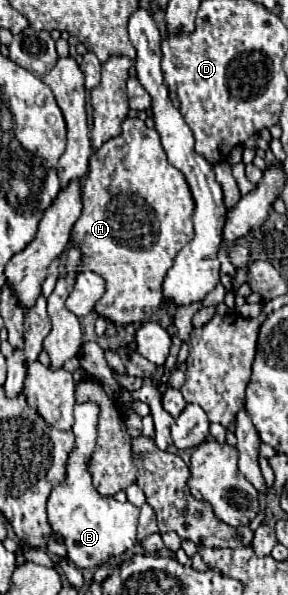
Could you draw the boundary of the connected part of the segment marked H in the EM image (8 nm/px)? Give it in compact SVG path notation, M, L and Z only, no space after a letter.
M127 118L123 132L107 140L89 160L89 174L81 188L83 212L73 226L73 242L81 246L83 268L105 280L105 294L95 310L115 324L141 324L161 306L161 282L177 252L193 240L193 196L183 174L169 164L155 128L147 128L139 118Z

